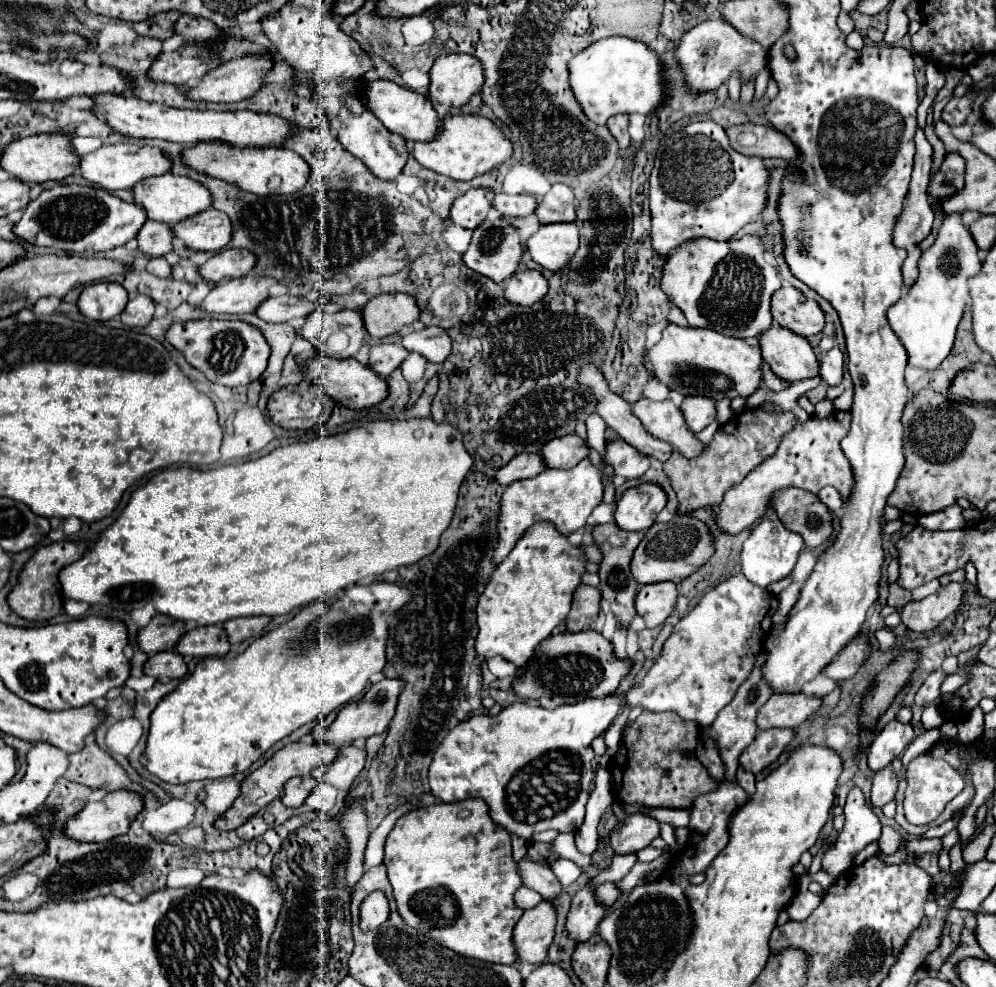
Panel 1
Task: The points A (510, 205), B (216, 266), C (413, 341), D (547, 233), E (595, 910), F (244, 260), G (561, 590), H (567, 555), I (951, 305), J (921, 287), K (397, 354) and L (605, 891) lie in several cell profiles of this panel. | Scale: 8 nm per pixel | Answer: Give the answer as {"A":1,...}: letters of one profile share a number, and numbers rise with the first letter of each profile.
{"A":1,"B":2,"C":3,"D":4,"E":5,"F":2,"G":6,"H":6,"I":7,"J":7,"K":8,"L":9}

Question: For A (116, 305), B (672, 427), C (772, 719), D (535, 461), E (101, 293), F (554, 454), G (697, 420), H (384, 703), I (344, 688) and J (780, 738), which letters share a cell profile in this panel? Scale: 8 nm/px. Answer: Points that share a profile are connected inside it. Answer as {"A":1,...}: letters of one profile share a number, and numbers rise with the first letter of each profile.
{"A":1,"B":2,"C":3,"D":4,"E":1,"F":5,"G":6,"H":7,"I":8,"J":9}

